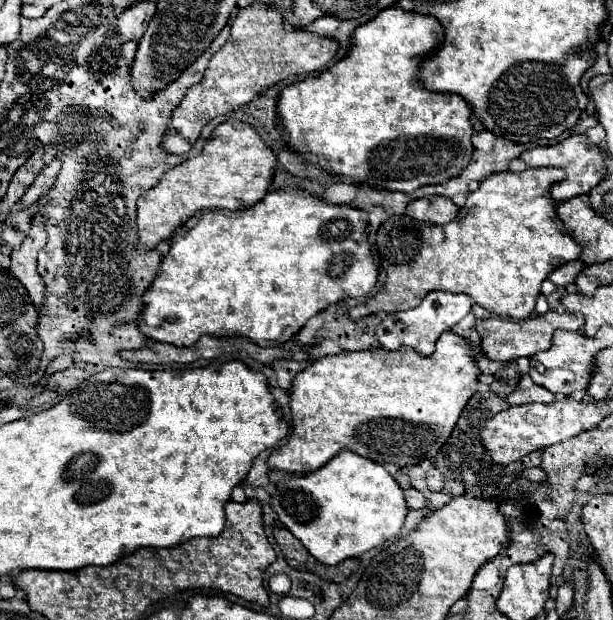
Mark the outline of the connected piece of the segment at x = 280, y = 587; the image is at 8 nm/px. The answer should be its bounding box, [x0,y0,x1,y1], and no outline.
[268,575,291,594]

